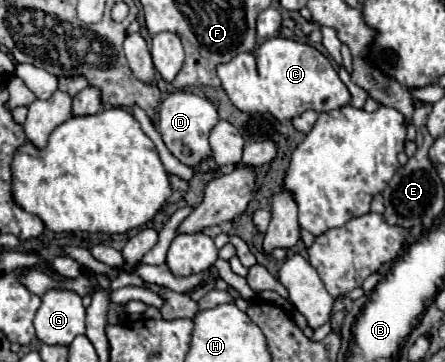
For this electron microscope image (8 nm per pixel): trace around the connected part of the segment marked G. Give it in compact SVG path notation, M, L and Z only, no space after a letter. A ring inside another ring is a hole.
M46 291L42 305L34 317L34 329L46 345L70 345L74 337L84 333L86 311L80 295L72 291Z

